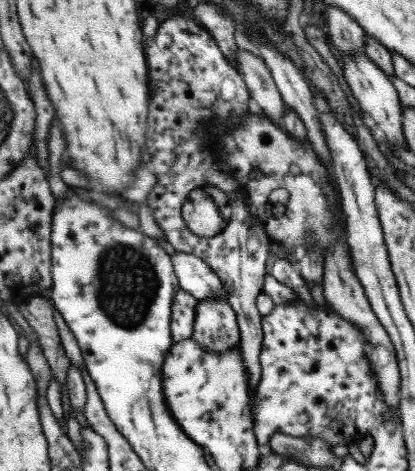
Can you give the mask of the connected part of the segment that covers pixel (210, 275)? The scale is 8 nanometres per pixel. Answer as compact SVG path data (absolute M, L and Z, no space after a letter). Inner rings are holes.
M176 251L173 255L173 265L181 281L181 289L190 292L198 301L218 296L228 299L230 293L226 291L220 276L196 254Z

